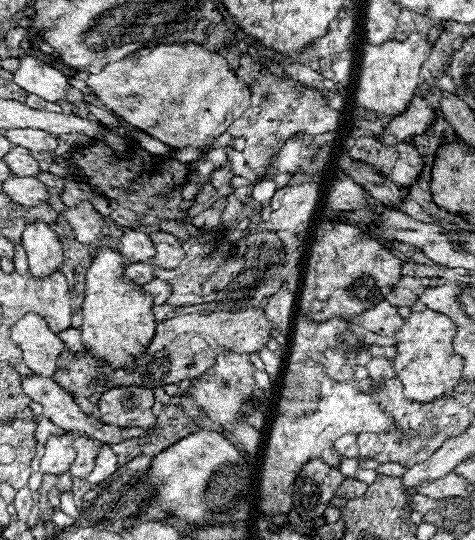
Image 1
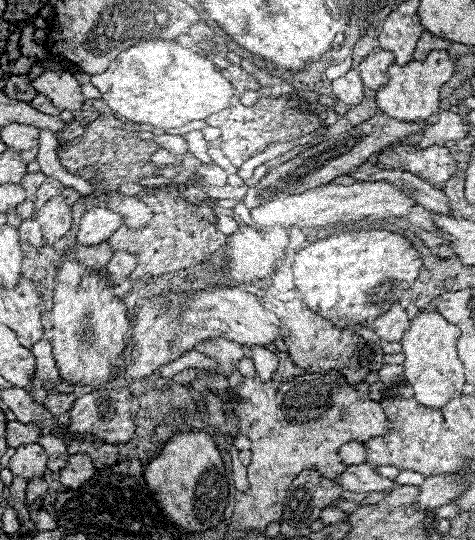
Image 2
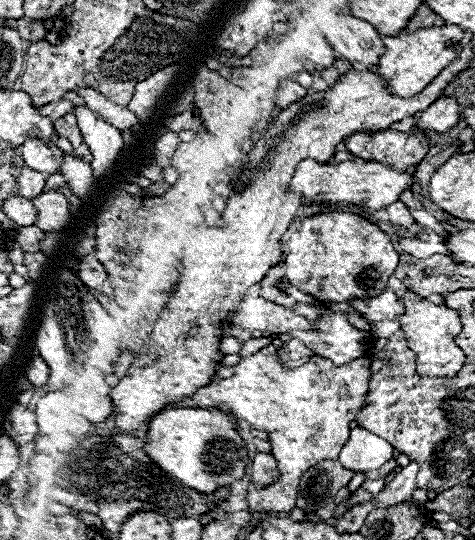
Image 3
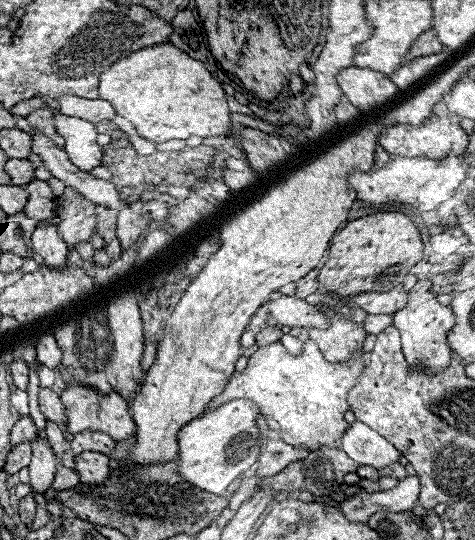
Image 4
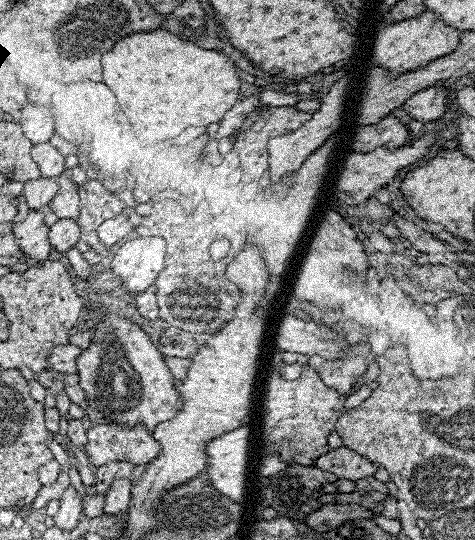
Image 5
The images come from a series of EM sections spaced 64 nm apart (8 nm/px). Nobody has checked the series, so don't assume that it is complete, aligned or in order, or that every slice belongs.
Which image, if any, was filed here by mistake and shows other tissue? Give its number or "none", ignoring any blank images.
none

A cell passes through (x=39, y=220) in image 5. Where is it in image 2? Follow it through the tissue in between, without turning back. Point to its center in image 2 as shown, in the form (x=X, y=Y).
(x=6, y=255)

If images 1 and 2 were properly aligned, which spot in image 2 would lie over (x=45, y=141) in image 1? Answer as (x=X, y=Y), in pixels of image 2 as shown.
(x=36, y=142)

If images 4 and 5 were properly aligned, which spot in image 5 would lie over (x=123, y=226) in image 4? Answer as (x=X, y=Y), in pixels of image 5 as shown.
(x=106, y=233)

